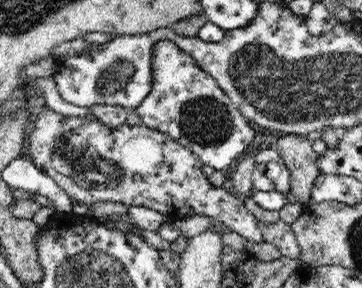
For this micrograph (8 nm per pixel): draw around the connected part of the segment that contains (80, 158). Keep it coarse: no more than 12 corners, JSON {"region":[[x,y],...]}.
{"region":[[40,108],[26,156],[80,204],[213,217],[299,262],[203,162],[144,124]]}

